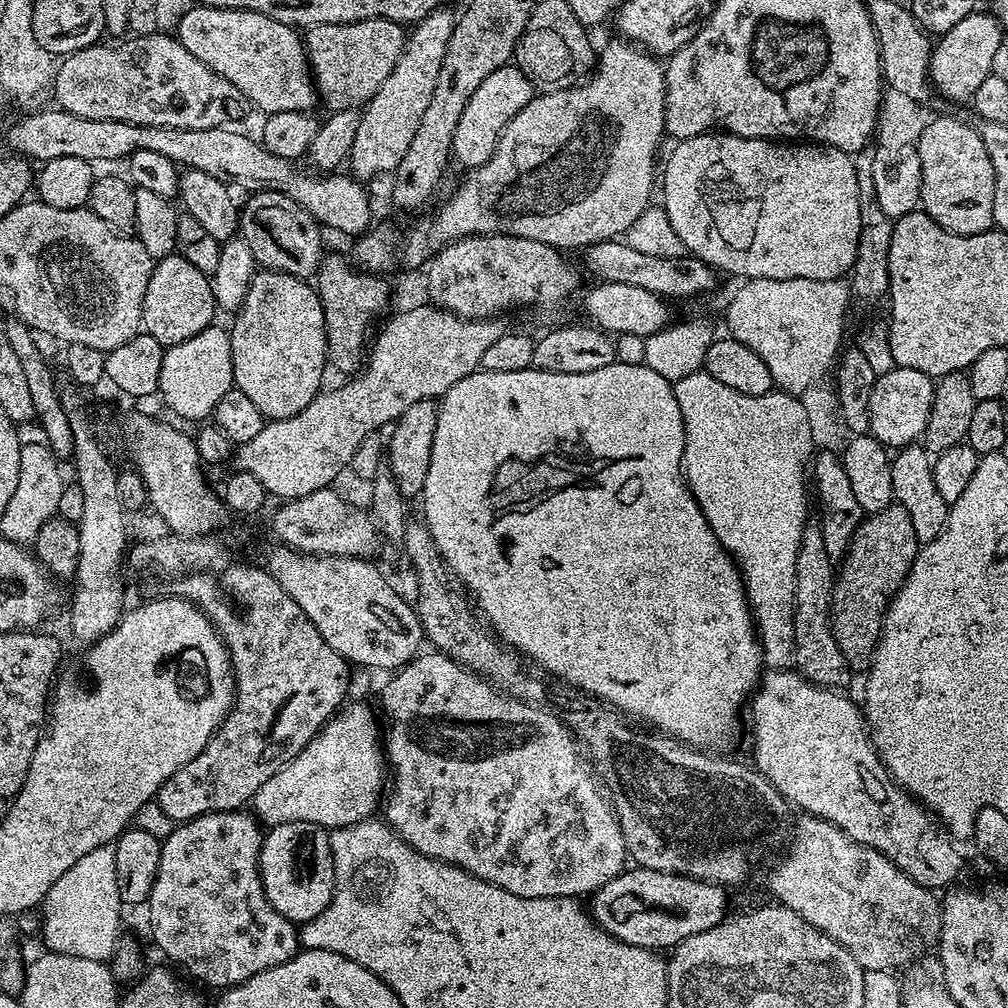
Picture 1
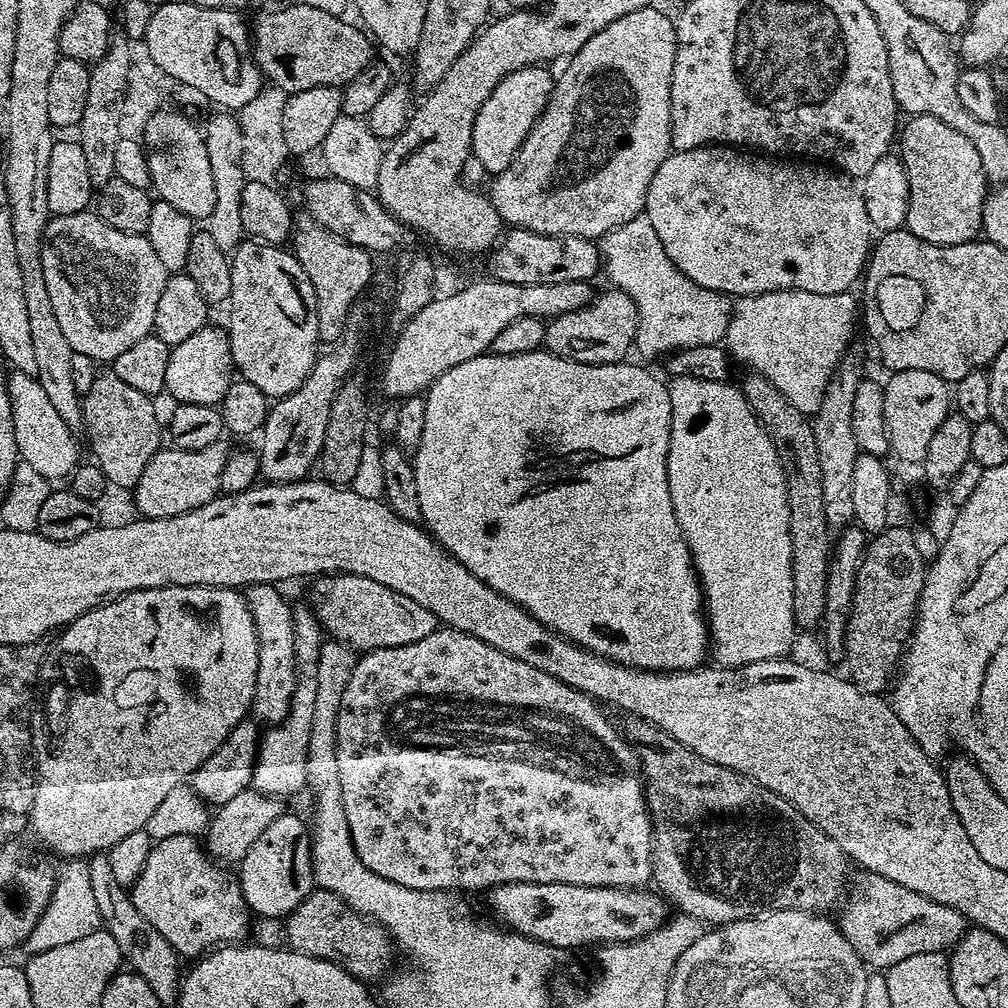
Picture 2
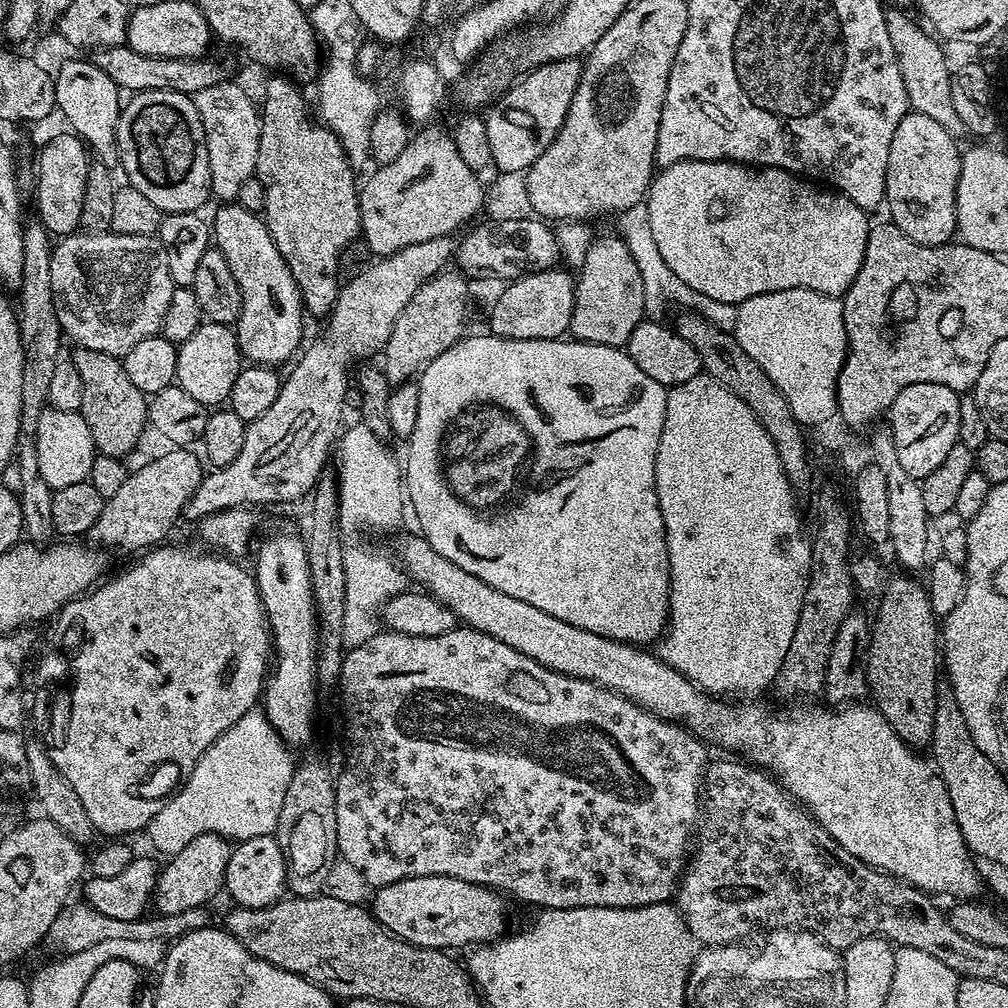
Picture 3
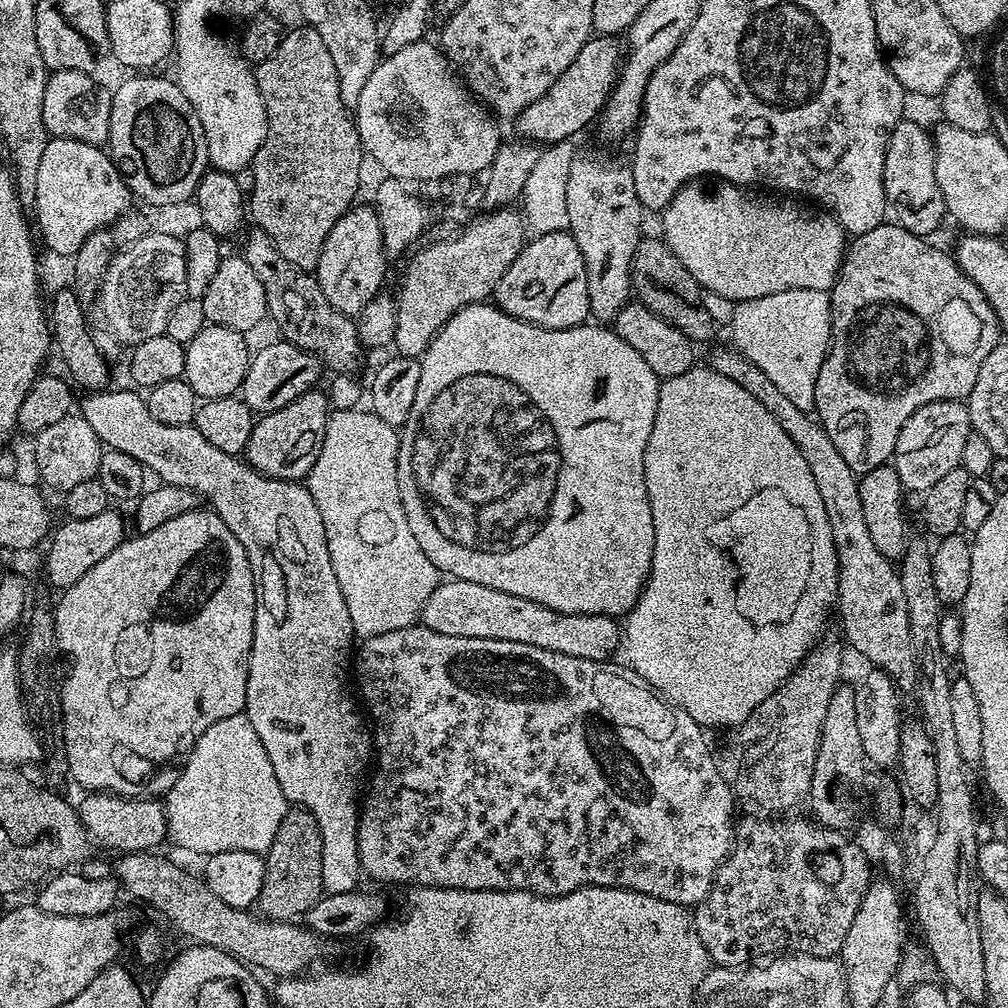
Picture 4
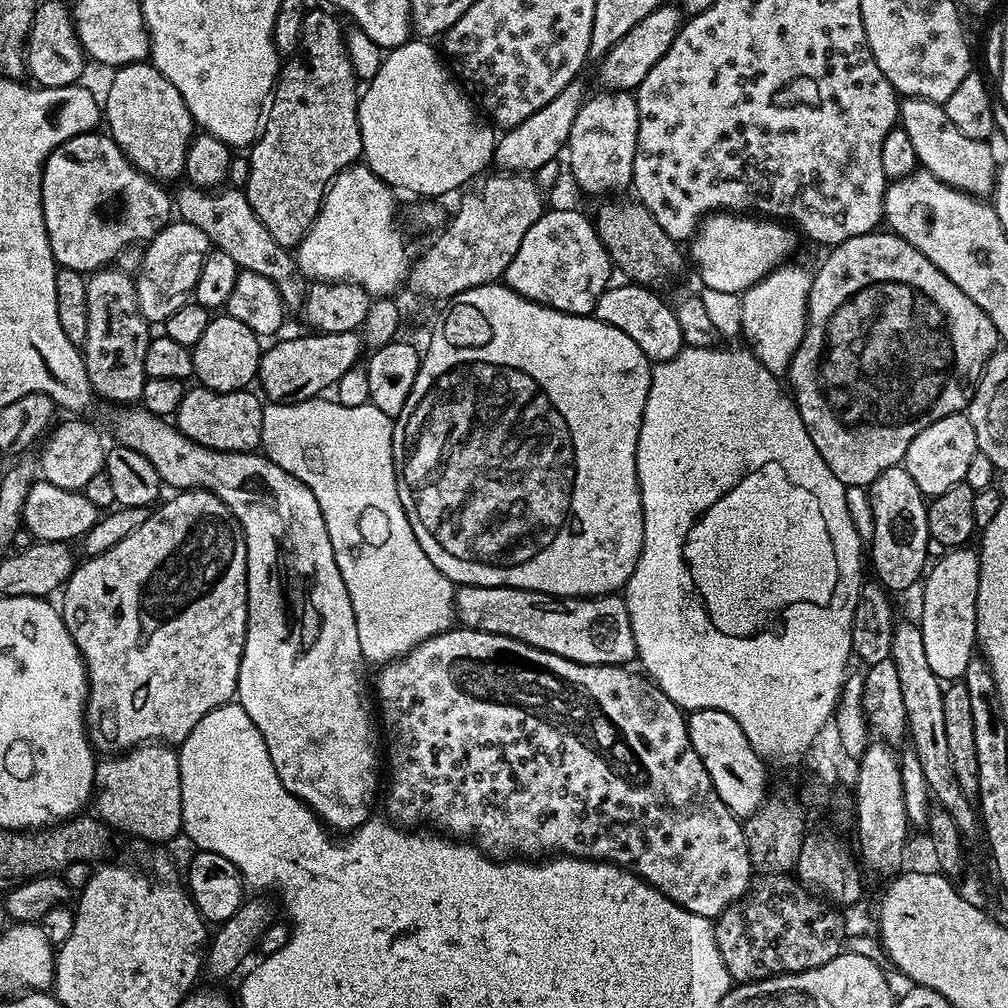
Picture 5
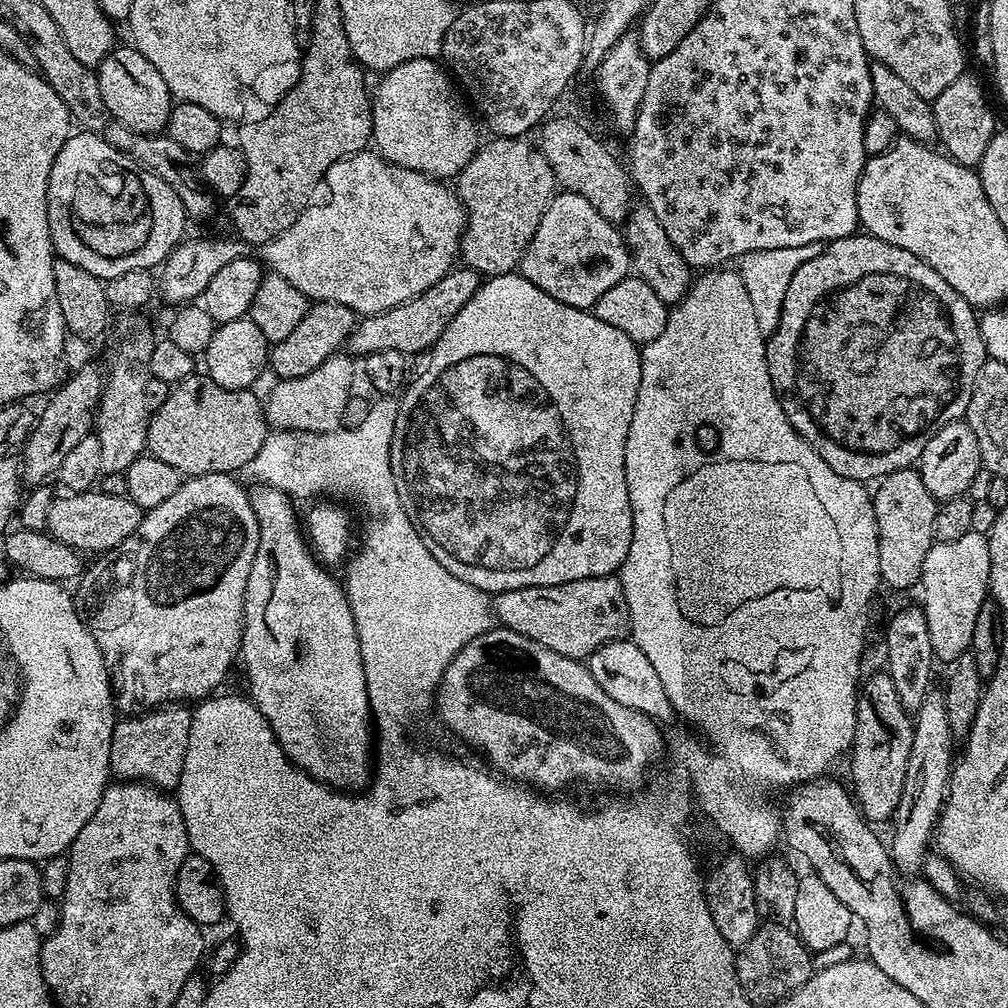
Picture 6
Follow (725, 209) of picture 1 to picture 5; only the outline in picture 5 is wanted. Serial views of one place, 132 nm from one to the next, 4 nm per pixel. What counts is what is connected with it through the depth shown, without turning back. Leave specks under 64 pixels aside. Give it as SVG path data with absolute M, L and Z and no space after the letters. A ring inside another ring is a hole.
M717 210L699 221L698 231L690 241L690 260L696 263L696 272L707 291L743 294L791 257L788 255L795 250L796 240L797 233L787 223Z

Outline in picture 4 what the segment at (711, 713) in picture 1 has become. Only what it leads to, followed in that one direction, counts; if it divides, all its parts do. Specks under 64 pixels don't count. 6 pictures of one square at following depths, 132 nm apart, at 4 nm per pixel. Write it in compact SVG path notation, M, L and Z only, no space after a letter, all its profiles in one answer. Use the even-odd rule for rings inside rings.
M483 302L468 305L451 317L447 325L419 357L422 378L418 378L418 394L414 394L414 410L410 410L410 418L404 423L400 436L400 453L396 459L396 477L398 478L398 494L406 514L406 522L410 522L410 534L418 538L418 546L434 562L434 566L441 573L449 577L465 580L466 582L478 582L482 586L490 586L490 590L502 590L506 594L514 594L518 598L526 598L530 602L538 602L542 606L550 606L550 610L558 610L562 614L570 614L574 610L572 600L628 600L634 602L644 591L644 585L648 583L648 575L652 572L652 559L654 558L654 514L650 514L650 498L646 490L646 474L644 473L644 459L646 458L646 446L650 442L650 430L654 430L654 414L658 414L658 394L660 393L661 377L646 366L642 354L634 350L634 346L626 346L620 335L608 326L597 326L592 322L585 322L579 328L563 328L562 330L550 330L542 326L534 326L506 314L495 303Z

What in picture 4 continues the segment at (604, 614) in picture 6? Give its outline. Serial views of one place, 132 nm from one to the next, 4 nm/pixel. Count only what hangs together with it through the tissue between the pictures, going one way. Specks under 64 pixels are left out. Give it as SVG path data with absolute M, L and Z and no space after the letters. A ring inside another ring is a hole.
M455 578L445 579L432 591L424 605L422 624L438 634L522 642L526 646L538 646L542 650L601 662L615 657L612 655L622 648L621 625L619 628L608 616L599 616L596 612L587 616L580 610L562 614L558 610L550 610L550 606L542 606L502 590L490 590L490 586L482 586L478 582Z

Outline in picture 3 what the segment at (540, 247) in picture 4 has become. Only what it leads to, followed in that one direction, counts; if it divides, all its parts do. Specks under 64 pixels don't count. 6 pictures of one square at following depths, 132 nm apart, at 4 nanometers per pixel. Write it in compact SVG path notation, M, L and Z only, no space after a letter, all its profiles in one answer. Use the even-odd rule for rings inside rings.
M557 266L532 272L503 285L504 293L492 304L487 331L493 336L519 340L559 340L568 332L574 314L576 286L571 271Z

